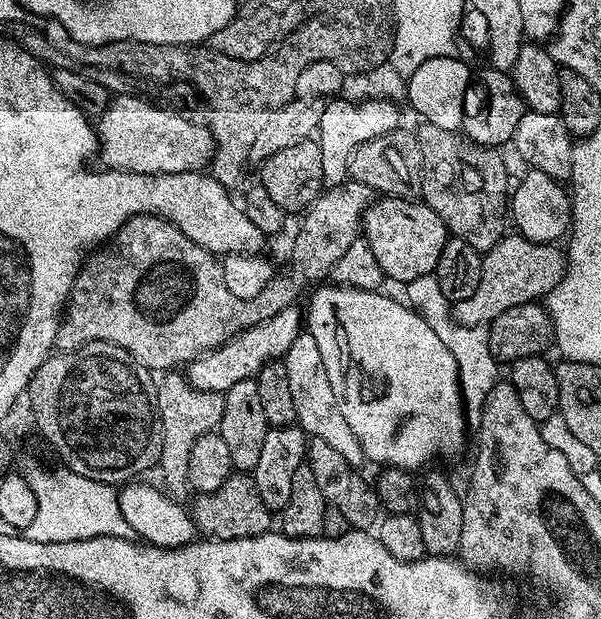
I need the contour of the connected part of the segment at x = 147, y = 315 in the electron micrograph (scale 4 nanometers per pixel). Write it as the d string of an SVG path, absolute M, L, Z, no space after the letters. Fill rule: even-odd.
M353 180L342 181L339 185L332 185L324 188L319 197L308 207L302 214L303 230L295 237L295 242L291 245L291 262L288 263L287 269L283 269L272 276L271 282L267 284L261 291L261 295L257 295L253 299L237 299L237 295L233 295L233 291L229 291L229 287L225 287L225 275L223 274L223 266L220 258L214 253L210 253L208 249L202 249L197 243L193 243L193 239L186 237L176 225L170 225L168 221L161 217L150 217L148 213L143 213L140 217L130 217L128 221L121 226L119 230L110 239L94 250L83 262L79 268L79 274L75 276L75 282L71 288L71 293L67 296L67 304L65 312L62 314L59 330L55 336L55 344L60 350L80 349L81 346L87 345L90 341L104 341L110 345L116 345L124 349L129 355L133 355L133 359L137 363L144 365L146 369L152 371L171 371L180 365L186 366L188 363L200 357L202 353L207 353L210 349L216 349L219 345L224 345L231 337L236 337L241 331L245 331L249 327L253 327L257 323L261 323L265 319L273 319L273 315L277 315L277 311L285 311L285 307L295 305L298 302L299 292L306 285L322 282L324 279L330 278L333 267L337 267L337 259L341 259L341 255L345 255L345 250L360 240L361 226L363 223L363 212L373 200L373 191L369 187L365 187L365 183L357 183Z

